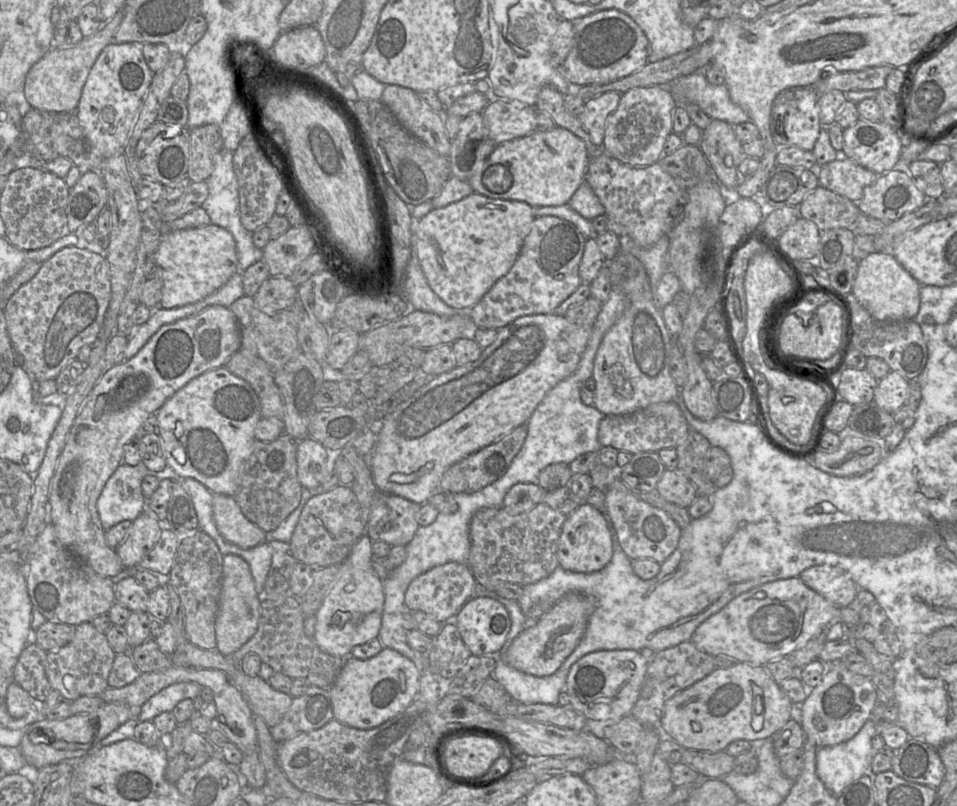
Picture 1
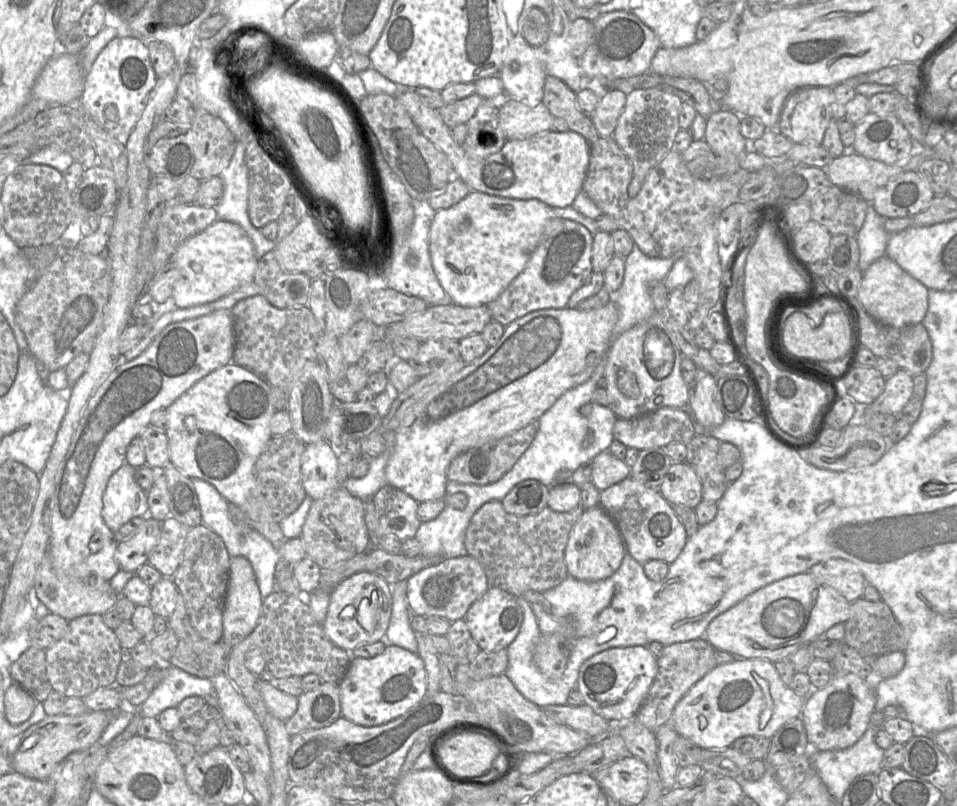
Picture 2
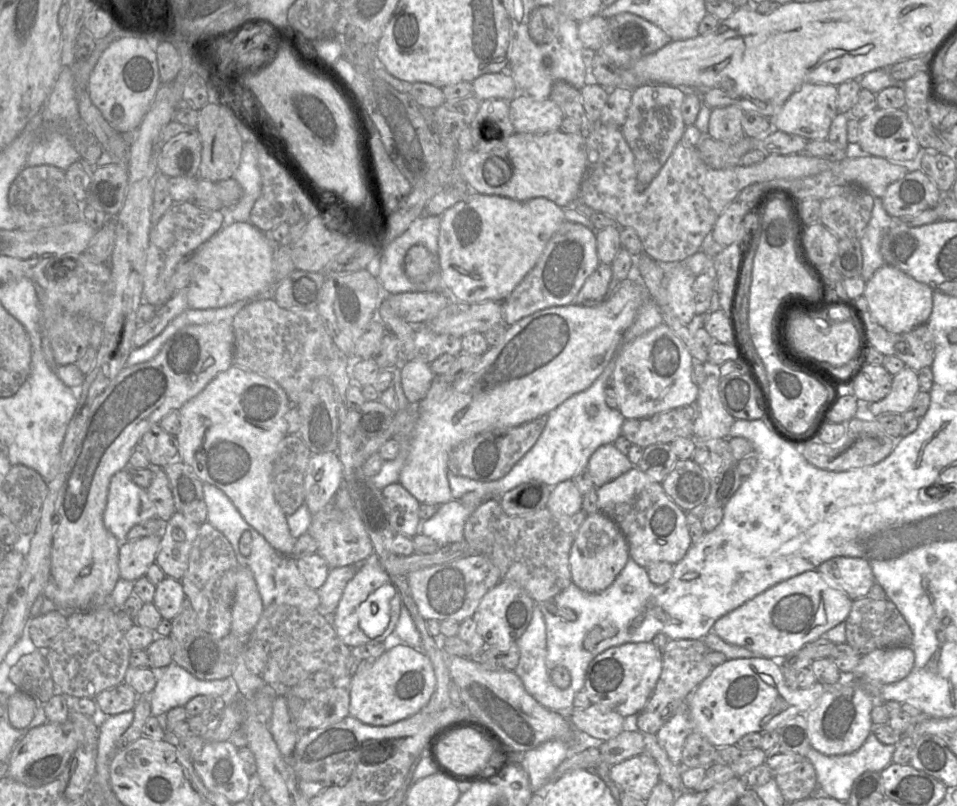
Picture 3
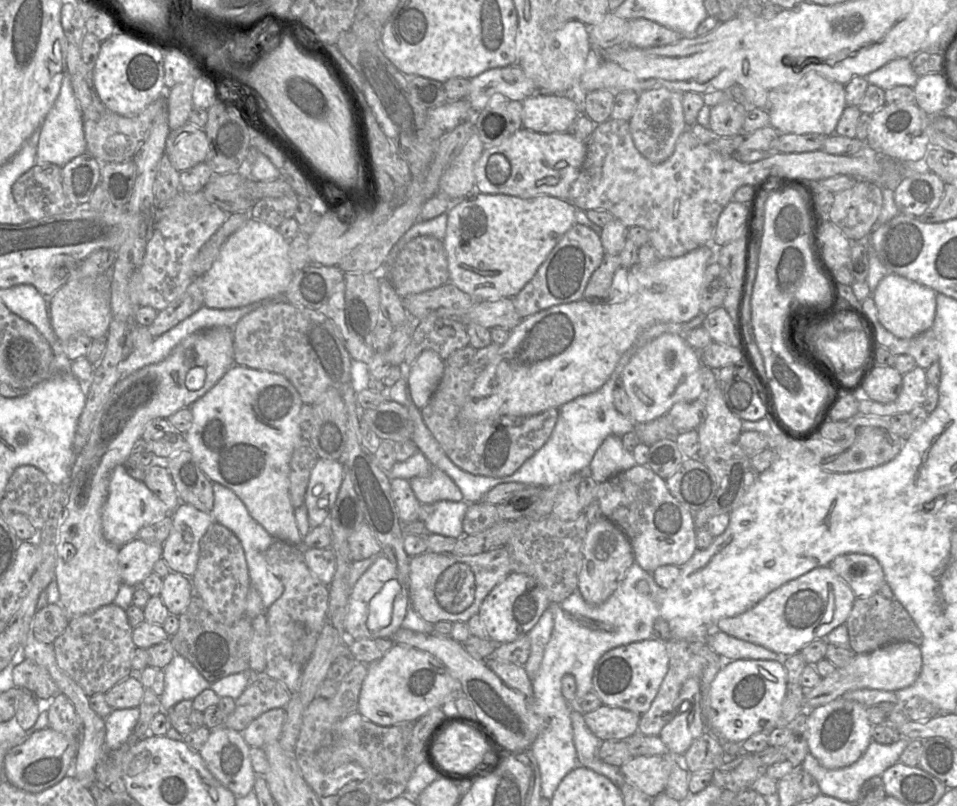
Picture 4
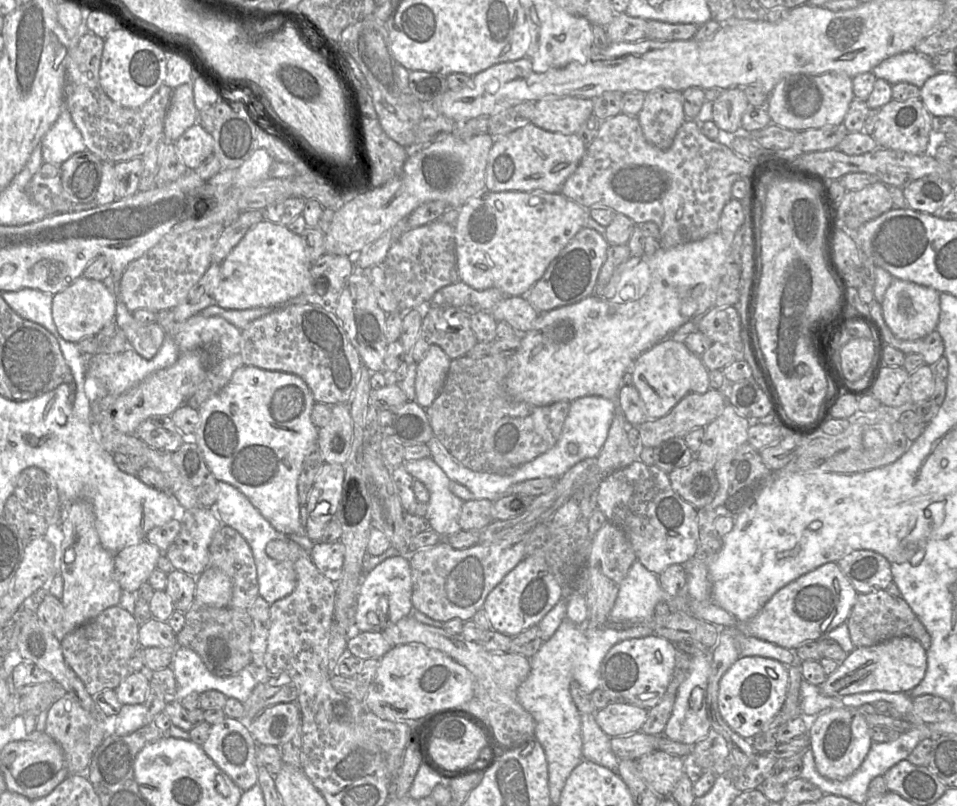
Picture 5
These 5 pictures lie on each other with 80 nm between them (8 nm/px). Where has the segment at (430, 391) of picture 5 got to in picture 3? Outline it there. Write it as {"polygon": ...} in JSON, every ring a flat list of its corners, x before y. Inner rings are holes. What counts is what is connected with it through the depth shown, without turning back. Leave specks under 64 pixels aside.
{"polygon":[[402,358,396,367,401,369,401,385,404,395,411,403,419,403,428,393,431,384,436,377,429,363,421,360,405,361]]}

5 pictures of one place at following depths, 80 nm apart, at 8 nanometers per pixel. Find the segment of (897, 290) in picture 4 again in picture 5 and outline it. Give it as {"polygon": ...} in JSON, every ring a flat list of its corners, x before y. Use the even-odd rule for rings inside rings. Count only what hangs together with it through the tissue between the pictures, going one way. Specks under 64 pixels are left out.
{"polygon":[[893,279,881,303,885,323,902,340,917,340,937,328,940,317,940,292,911,281]]}

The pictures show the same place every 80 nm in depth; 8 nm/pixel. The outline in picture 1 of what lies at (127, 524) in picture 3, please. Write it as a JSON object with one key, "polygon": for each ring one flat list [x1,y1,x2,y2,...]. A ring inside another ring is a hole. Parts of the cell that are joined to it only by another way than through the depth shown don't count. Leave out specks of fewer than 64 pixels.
{"polygon":[[122,462,106,482,98,500,97,511,105,531,124,520,135,520,147,510,142,480,147,474,158,478,158,471,149,471,142,463,131,466]]}

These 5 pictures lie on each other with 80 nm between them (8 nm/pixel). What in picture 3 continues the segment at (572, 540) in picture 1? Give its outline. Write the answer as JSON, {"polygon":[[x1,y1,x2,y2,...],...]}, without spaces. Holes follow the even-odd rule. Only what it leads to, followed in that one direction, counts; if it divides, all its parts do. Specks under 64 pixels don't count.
{"polygon":[[600,511,587,514,570,550,569,566,572,581,584,591,601,592,613,583,629,558,628,543,618,525]]}

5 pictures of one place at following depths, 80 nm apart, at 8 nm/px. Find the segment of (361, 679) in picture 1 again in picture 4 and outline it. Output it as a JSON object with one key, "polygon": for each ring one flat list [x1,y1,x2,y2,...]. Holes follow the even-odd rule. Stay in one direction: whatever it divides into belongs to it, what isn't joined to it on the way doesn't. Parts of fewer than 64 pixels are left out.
{"polygon":[[394,643,378,660,367,664,358,709,368,720,382,726,414,722,429,710,455,701,461,684,432,654,412,646]]}

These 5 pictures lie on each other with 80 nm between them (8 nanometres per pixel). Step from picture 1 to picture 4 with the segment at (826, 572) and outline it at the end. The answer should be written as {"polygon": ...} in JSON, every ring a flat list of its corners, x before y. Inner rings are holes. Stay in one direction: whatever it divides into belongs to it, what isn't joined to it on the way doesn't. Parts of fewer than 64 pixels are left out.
{"polygon":[[842,554,829,567,848,584,856,598,870,597,887,583,881,564,868,554]]}

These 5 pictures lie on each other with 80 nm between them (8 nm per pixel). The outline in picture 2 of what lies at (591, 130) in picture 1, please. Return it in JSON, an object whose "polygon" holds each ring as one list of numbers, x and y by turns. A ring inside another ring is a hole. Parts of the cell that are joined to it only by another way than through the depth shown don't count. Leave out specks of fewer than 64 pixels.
{"polygon":[[610,89,600,98,594,112,589,115,600,137,612,136,626,104,626,97,623,91]]}

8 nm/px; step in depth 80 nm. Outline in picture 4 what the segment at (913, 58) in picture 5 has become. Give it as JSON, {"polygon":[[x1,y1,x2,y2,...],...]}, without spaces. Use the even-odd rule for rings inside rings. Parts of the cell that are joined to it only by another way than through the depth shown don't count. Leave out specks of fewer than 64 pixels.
{"polygon":[[906,57,890,61,883,67,868,74,866,79,869,84,876,85,885,91,895,86,914,88,919,76,912,68,911,59]]}

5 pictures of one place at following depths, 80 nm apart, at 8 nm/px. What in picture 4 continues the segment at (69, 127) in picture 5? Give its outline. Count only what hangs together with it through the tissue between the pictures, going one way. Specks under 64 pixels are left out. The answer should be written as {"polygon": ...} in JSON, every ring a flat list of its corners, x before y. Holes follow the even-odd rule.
{"polygon":[[66,72,59,95,39,128,39,142,35,166,54,164,62,168,73,158,87,152,83,130,83,116,75,98,70,78]]}

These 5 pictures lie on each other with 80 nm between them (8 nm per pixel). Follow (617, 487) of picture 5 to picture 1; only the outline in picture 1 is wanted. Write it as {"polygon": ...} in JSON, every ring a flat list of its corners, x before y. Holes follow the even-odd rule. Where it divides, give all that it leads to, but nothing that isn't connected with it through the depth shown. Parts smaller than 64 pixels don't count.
{"polygon":[[612,489,605,492,605,507,619,543,632,561,652,559,661,564,676,550,682,529,665,511,637,498,633,493]]}

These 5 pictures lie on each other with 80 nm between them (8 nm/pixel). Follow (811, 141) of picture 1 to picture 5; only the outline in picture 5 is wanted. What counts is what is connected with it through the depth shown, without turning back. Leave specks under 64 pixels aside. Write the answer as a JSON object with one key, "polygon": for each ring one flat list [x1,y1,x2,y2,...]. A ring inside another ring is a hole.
{"polygon":[[828,72,819,75,793,74,783,77,772,89,765,105,771,123,793,130,842,124,854,100,852,78]]}

